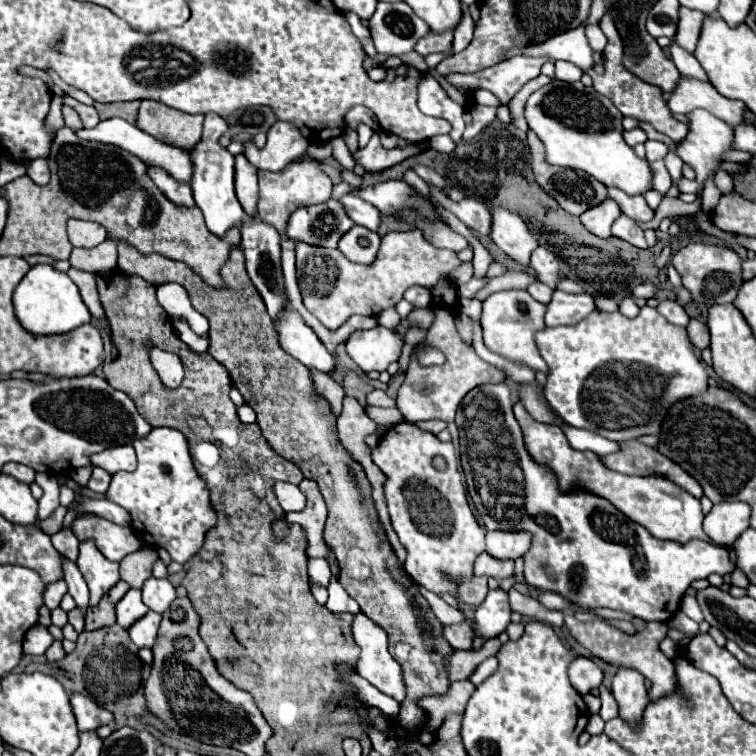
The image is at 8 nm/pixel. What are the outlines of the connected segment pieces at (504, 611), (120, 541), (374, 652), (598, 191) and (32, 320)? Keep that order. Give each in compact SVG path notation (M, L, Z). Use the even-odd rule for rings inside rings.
M494 589L488 593L484 603L476 607L472 631L474 637L482 637L484 641L488 641L506 631L508 623L510 623L508 595L502 589Z
M82 515L72 523L72 533L78 541L94 541L98 551L110 561L122 561L126 555L140 549L140 539L132 527L116 525L100 515Z
M358 613L354 615L352 637L361 649L356 673L388 697L402 703L406 697L406 687L402 687L398 663L390 659L386 633L374 621L368 621L366 615Z
M528 131L528 149L530 149L530 155L532 155L532 173L534 173L534 181L552 197L556 199L556 203L570 215L582 215L584 211L600 205L608 195L606 195L606 187L590 177L590 175L584 175L580 177L578 171L572 171L572 169L566 169L566 167L550 167L546 161L544 161L544 147L542 147L542 141L534 135L534 131Z
M50 265L32 267L18 283L12 303L20 325L32 335L62 335L84 323L90 323L92 319L72 279L66 273L52 269Z

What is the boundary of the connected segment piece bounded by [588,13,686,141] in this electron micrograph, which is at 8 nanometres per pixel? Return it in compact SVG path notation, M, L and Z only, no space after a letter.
M608 13L602 17L600 29L602 29L604 35L608 37L608 45L606 45L606 49L604 49L604 59L606 59L606 63L604 63L604 75L598 75L596 71L590 71L590 73L588 73L588 75L592 77L592 81L594 81L594 89L596 89L600 95L608 97L608 99L618 107L618 111L620 111L622 115L636 117L636 119L640 119L640 121L648 121L648 123L654 125L656 131L668 135L672 141L682 141L682 139L686 137L686 123L680 123L680 121L676 121L676 119L672 117L670 109L666 107L666 101L662 99L662 91L660 91L658 87L654 87L654 85L644 83L642 79L638 79L636 75L632 75L630 71L626 71L626 69L622 67L622 55L624 55L622 39L620 39L620 35L618 35L618 31L616 31L616 27L614 27L614 21L610 19Z

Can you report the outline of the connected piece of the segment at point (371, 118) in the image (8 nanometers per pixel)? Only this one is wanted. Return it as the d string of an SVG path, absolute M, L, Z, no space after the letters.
M354 105L354 107L346 113L346 125L356 131L360 123L364 123L364 125L368 125L368 127L372 127L372 129L378 129L378 119L376 119L376 115L374 115L368 107L364 107L364 105Z

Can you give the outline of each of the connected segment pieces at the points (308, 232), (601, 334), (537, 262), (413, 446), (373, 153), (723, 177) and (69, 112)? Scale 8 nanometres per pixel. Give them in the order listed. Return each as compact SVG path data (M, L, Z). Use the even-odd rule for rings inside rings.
M332 199L330 203L294 211L286 225L286 237L316 247L336 247L340 237L352 225L354 223L344 215L340 201Z
M642 307L640 315L634 319L624 317L622 313L606 313L602 309L594 309L588 317L584 317L582 321L578 321L576 325L568 325L568 327L544 327L542 331L536 333L536 345L540 349L542 359L548 365L548 381L544 385L544 397L550 403L550 407L572 427L582 427L588 431L594 431L606 439L612 441L626 441L626 439L638 439L642 435L658 435L658 427L666 415L666 411L670 409L672 403L676 403L678 399L686 399L686 397L694 397L700 395L702 391L706 391L708 387L708 373L704 369L704 363L700 361L700 357L696 357L694 347L686 335L686 329L676 327L672 323L668 323L654 307Z
M538 247L532 255L530 267L534 269L536 279L540 283L548 285L550 289L556 289L556 285L560 281L560 259L552 251L548 251L544 247Z
M398 423L394 427L390 427L378 441L378 445L370 451L372 461L380 467L380 471L386 475L386 483L384 483L384 497L386 497L386 507L390 513L390 521L392 527L402 543L402 547L406 547L406 563L404 569L406 573L420 583L422 587L434 591L436 595L452 595L456 597L456 577L472 577L472 565L474 559L484 551L484 535L486 529L482 525L476 523L476 517L470 509L468 497L466 497L466 489L464 489L464 479L460 473L460 459L456 455L454 445L442 443L434 433L430 431L422 431L418 425L414 423ZM436 455L442 455L446 459L446 469L438 471L432 465L432 459Z
M374 131L372 139L368 141L368 145L366 145L364 149L358 149L358 151L352 153L354 161L360 163L366 173L386 171L386 169L402 163L404 159L408 159L408 157L418 155L420 151L424 151L424 147L420 147L420 145L408 145L408 147L404 147L404 149L396 147L396 149L388 151L388 149L384 149L384 147L380 145L380 137L378 137L378 135L380 135L380 133Z
M718 171L716 179L714 179L716 187L722 191L722 193L730 193L734 189L734 183L732 183L732 177L726 173L726 171Z
M64 107L62 113L64 113L66 127L72 127L74 131L80 131L80 117L78 117L78 113L74 109L70 109L70 107Z

